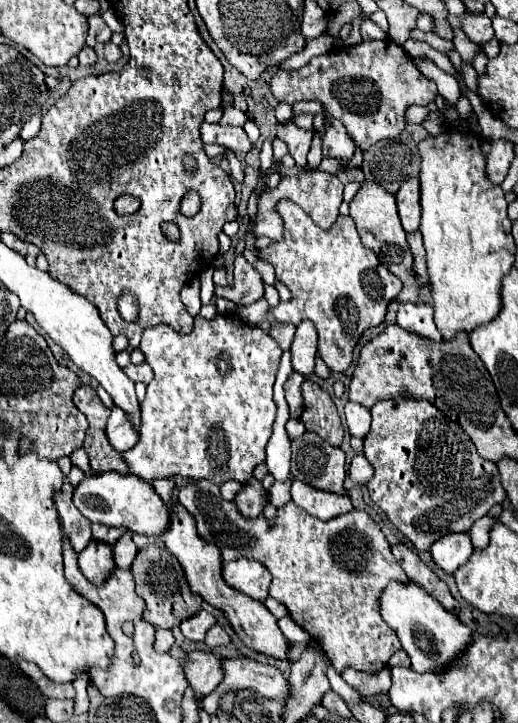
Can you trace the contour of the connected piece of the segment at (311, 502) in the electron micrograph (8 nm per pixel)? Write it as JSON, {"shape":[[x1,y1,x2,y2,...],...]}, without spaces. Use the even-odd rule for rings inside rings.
{"shape":[[292,478,290,492,292,492,292,500,300,508,304,508,308,514,320,520,330,520,330,518,336,518,340,514,348,514,350,510,354,510,352,500,348,496,336,496,324,490,316,490,296,478]]}

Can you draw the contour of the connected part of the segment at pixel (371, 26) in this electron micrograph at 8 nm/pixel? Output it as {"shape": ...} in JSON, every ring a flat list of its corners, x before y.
{"shape":[[366,20,364,24,362,24,362,38,364,38,364,42,370,42,370,40,384,40,386,36,384,36,384,32,372,22,372,20]]}

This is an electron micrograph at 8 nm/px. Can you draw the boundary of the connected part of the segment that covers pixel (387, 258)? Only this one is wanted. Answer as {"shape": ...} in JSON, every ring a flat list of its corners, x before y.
{"shape":[[364,182,360,192,356,194,356,198,350,202,350,216,356,222,356,230,364,242,364,246,372,248,376,252,376,256,380,258,380,262,402,282,402,292,398,294,396,302,424,302,424,304,432,304,432,290,430,290,430,282,422,284,416,274,414,274,414,256,408,248,406,242,406,232,400,226,400,218,398,218,398,208,396,208,396,200,392,194,388,194,380,184,376,182]]}

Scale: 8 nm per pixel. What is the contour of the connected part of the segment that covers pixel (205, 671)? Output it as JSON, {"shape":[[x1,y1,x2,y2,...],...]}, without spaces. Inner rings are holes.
{"shape":[[206,650,188,652,184,672,186,672,188,684,196,692,196,698,208,696,218,686,218,682,222,682,222,676,224,676,222,660,224,656,218,656]]}

